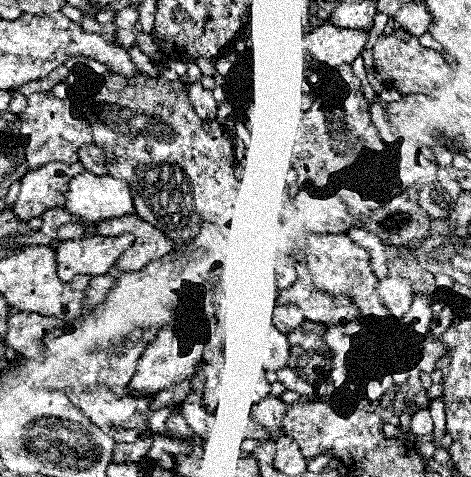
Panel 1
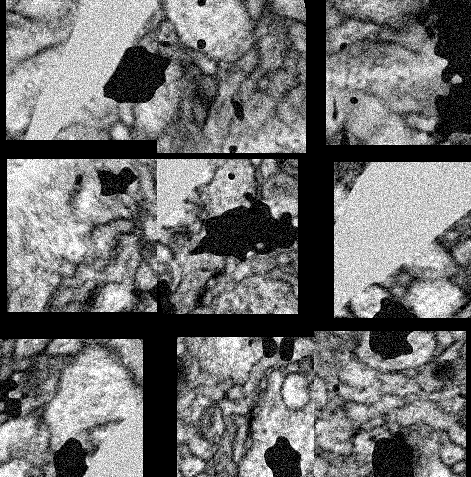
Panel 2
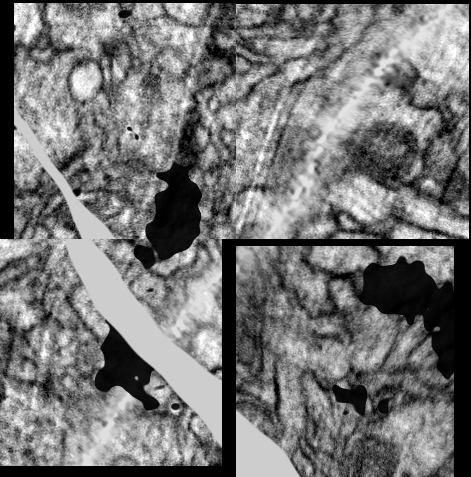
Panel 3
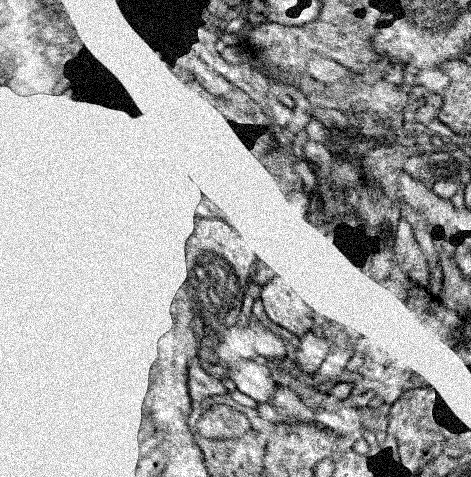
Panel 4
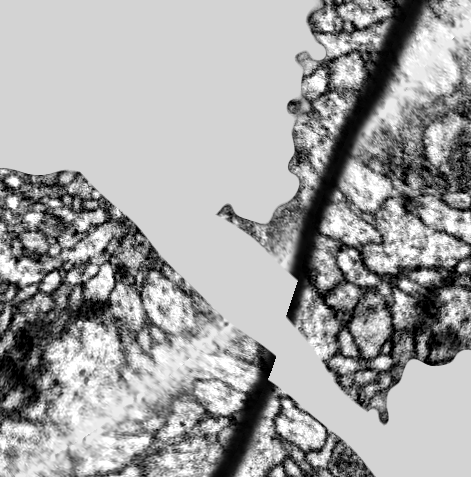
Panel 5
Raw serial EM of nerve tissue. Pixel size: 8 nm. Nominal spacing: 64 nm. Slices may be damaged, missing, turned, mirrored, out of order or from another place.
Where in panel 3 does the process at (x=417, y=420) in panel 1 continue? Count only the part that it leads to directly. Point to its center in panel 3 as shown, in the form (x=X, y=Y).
(x=74, y=445)

